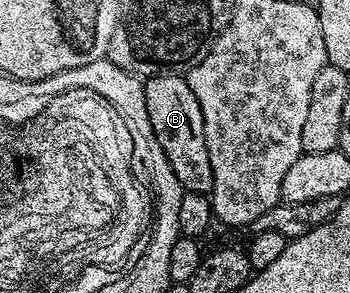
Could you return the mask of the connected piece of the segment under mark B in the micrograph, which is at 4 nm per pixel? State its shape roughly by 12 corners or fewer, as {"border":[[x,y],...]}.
{"border":[[186,76],[144,84],[153,135],[188,193],[210,194],[205,123]]}

